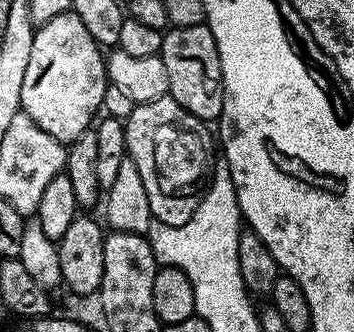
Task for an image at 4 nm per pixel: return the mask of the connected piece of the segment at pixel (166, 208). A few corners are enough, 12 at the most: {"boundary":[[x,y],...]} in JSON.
{"boundary":[[170,95],[134,104],[127,156],[152,219],[195,214],[213,175],[210,125]]}

